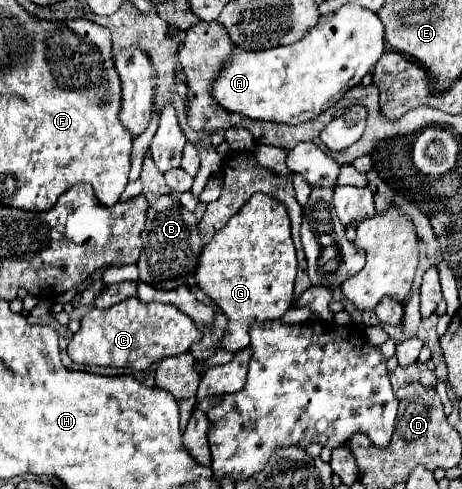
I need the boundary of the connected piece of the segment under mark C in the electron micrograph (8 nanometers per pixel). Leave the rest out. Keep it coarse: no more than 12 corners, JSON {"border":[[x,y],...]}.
{"border":[[130,297],[92,307],[68,343],[82,365],[130,367],[186,353],[186,313]]}

